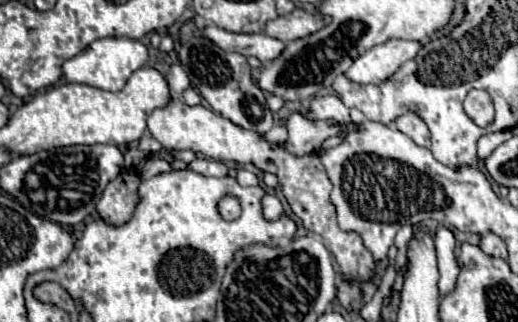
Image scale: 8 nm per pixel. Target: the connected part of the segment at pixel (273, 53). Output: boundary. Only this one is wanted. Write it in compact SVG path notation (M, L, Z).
M215 25L203 27L201 31L209 41L219 45L223 51L237 51L237 53L241 53L245 57L253 55L263 63L277 59L285 49L283 41L277 41L275 37L269 37L265 33L255 33L255 35L231 33L231 31L219 29Z

